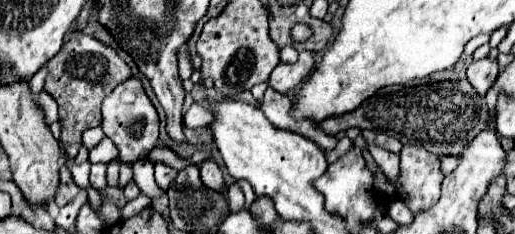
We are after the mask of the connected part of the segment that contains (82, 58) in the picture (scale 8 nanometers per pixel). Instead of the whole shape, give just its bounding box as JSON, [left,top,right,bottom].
[45,32,131,160]

